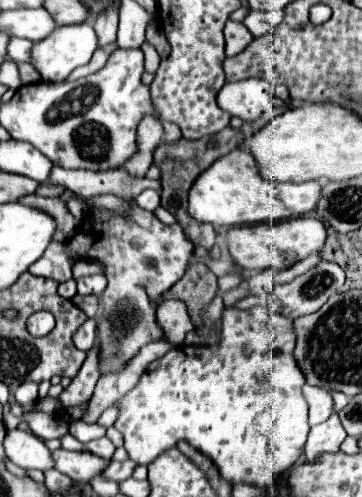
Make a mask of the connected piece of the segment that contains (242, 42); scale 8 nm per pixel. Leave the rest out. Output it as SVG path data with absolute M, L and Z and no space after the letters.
M232 19L226 21L224 37L226 37L226 55L228 57L234 57L234 55L242 53L248 47L248 43L254 39L250 35L250 31L244 27L244 23L236 23Z

